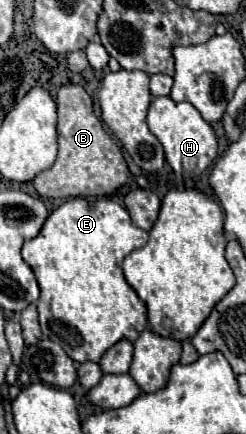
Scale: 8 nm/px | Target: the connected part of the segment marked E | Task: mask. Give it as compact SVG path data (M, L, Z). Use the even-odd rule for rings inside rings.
M75 197L56 208L44 222L36 238L22 246L22 258L36 274L40 288L37 311L42 332L58 342L74 362L98 362L100 356L120 340L134 342L148 326L146 306L136 290L126 282L122 260L132 250L148 242L148 232L132 224L124 206L112 199Z

